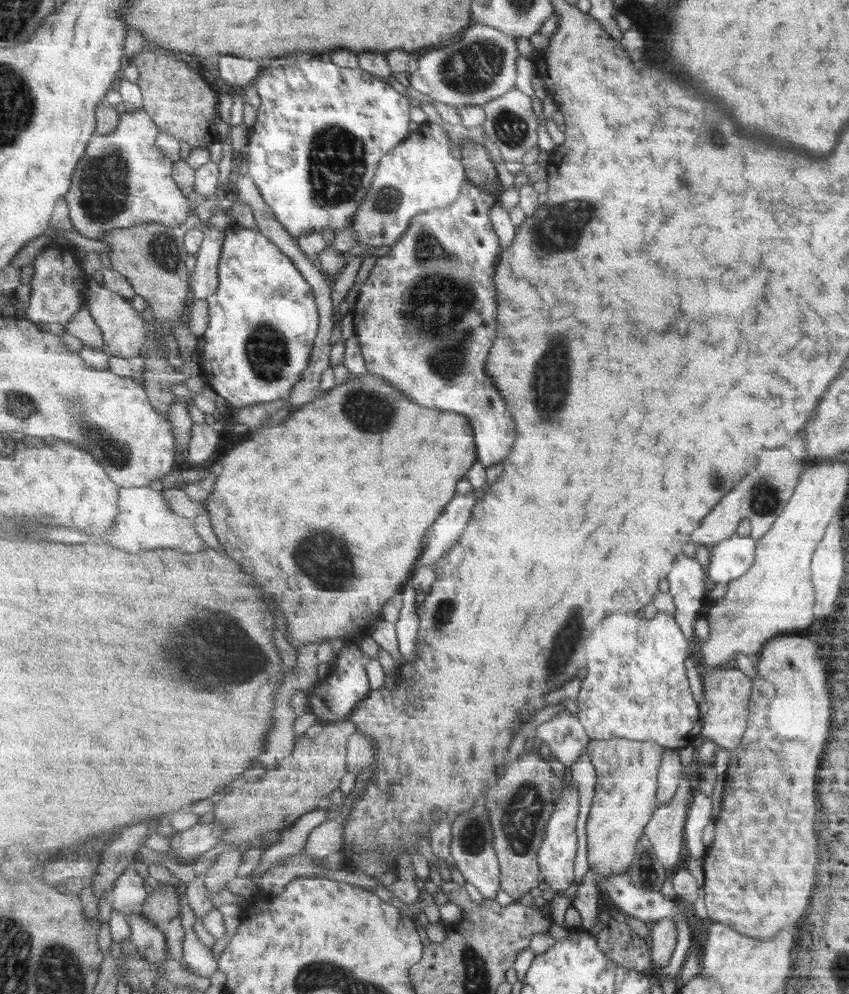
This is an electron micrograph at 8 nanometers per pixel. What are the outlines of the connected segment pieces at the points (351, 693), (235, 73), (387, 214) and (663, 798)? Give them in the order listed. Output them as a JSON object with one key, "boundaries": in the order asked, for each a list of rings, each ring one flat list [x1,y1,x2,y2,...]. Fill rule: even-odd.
{"boundaries":[[[344,646,339,655,335,656,335,663,330,666,331,671,329,671,327,679,318,683,319,688,314,687,309,690,311,712,328,724,347,721,358,704,365,700,372,691,369,688,369,678,367,677,367,670,365,670,366,662,363,647]],[[223,56,218,58,216,72,229,86,240,86,241,89,255,83,262,72,264,63,258,60]],[[437,120,427,121,420,125,418,130,411,132,401,145,382,158,378,172,374,174,373,186,369,189,366,200,363,201,362,205,359,205,358,212,354,216,355,226,351,226,356,232,359,244,365,245,368,251,385,251,394,246,406,234,410,222,418,214,447,208,455,204,462,194,467,176,466,167,451,157,449,138,454,143,458,142,459,139,465,139,465,141,473,141,483,145,485,134,483,125,473,127,448,126,445,123,438,124]],[[667,749,663,755,659,769,659,787,657,787,657,802,667,804,673,800,682,781,681,754,678,749]]]}

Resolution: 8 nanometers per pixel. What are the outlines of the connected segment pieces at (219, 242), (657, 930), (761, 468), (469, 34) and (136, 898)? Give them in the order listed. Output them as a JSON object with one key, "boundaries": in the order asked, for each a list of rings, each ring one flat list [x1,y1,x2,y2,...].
{"boundaries":[[[203,227,204,242,196,257,196,269,192,272,191,288,193,299,209,298,218,291,220,285,219,263,223,256,226,230]],[[663,919,652,923,651,929,653,962,662,969,671,962,678,943,679,927,675,919]],[[763,450,755,468,747,472,747,478,735,486,735,490,731,490,731,494,727,494,727,498,723,498,723,502,719,502,719,506,715,506,715,510,703,519,699,530,693,534,692,542,696,546,702,544,715,547,721,541,734,537,741,521,746,518,749,520,749,537,754,541,761,538,792,495,803,464,801,460,795,460,787,450]],[[474,22,458,39,423,54,418,60,418,69,405,83,435,101,451,106,483,106,514,90,518,56,515,37,498,28]],[[129,867,127,870,115,881,112,889,112,907,123,914,132,916,134,912,140,912,140,906,147,902,150,891,145,890,143,884,143,876]]]}

